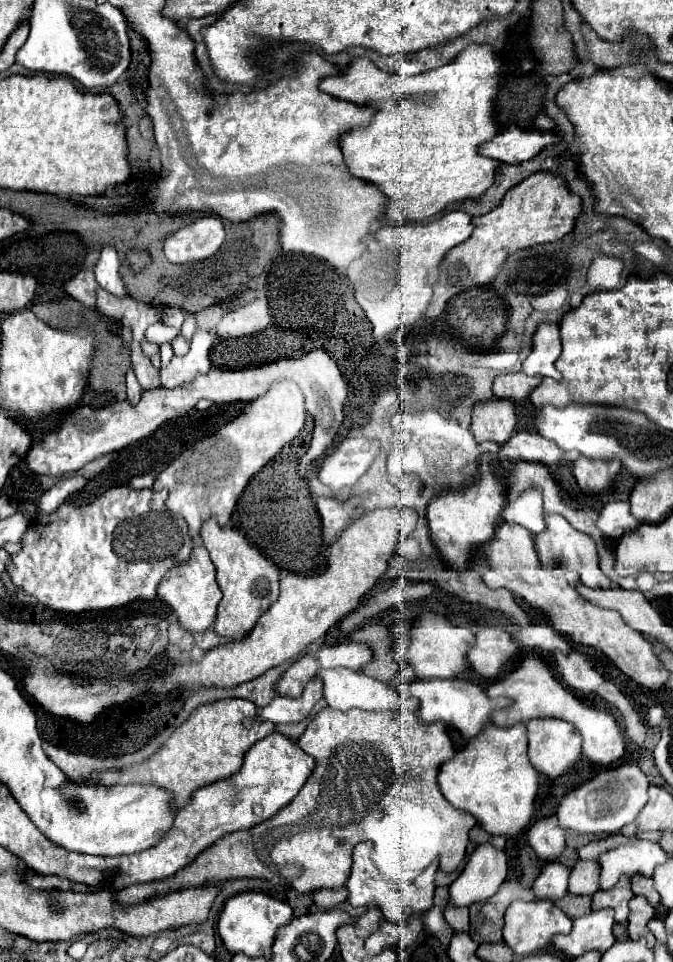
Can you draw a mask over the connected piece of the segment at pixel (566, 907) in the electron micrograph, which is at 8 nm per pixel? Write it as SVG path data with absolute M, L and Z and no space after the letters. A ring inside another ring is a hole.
M568 893L568 895L564 895L556 905L558 907L562 907L562 911L566 913L566 915L570 915L570 919L574 921L574 919L578 919L578 917L582 917L582 915L586 915L586 913L590 913L592 909L590 909L590 897L578 897L578 895L572 895L572 893Z

